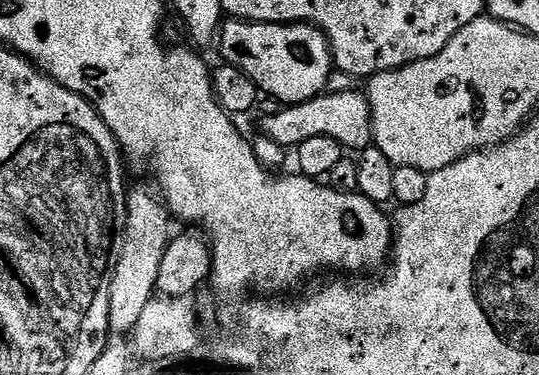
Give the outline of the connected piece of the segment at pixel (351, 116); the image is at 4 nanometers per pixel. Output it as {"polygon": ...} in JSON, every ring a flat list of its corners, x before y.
{"polygon":[[362,91,359,92,331,92,321,96,314,96,312,100,306,100,300,104,286,105,277,114,269,114,262,117,261,128,262,135,273,138,273,142,277,142,288,150,294,149,301,142,305,142,308,138,321,138,328,136,337,141,344,150,362,150,364,148,372,147,373,141,371,139,371,107,367,101,366,95]]}

